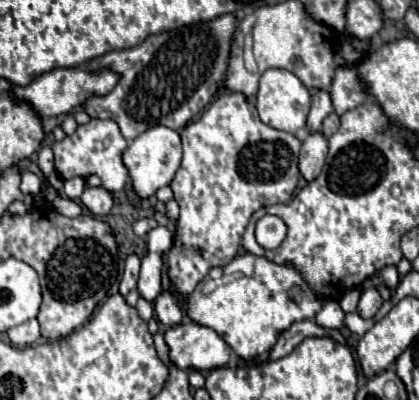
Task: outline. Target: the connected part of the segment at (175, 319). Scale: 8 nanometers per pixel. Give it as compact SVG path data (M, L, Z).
M166 291L166 293L158 295L154 311L156 311L160 323L164 323L168 327L178 325L182 321L182 307L180 307L180 303L178 303L178 299L172 291Z

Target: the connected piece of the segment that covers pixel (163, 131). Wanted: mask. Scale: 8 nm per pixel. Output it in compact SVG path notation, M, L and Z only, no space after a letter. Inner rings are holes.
M156 125L156 127L150 127L148 131L144 131L140 137L136 137L128 145L128 149L124 153L124 165L130 171L134 191L142 199L148 199L160 187L170 185L170 181L176 175L176 169L178 169L180 161L182 161L182 143L180 143L178 131L174 131L170 127L164 127L164 125Z

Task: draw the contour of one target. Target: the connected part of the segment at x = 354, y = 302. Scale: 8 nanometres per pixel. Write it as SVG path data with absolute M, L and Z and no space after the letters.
M358 288L347 291L340 300L340 306L345 313L356 312L361 292Z

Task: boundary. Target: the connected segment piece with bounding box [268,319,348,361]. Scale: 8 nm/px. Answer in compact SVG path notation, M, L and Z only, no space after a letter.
M306 319L306 321L298 321L294 325L290 325L290 329L286 329L280 337L278 337L278 343L270 349L268 353L268 361L274 361L274 359L280 359L284 355L288 355L296 345L300 345L306 337L330 337L342 345L346 345L346 337L342 335L340 329L326 329L326 327L320 327L316 325L312 319Z

